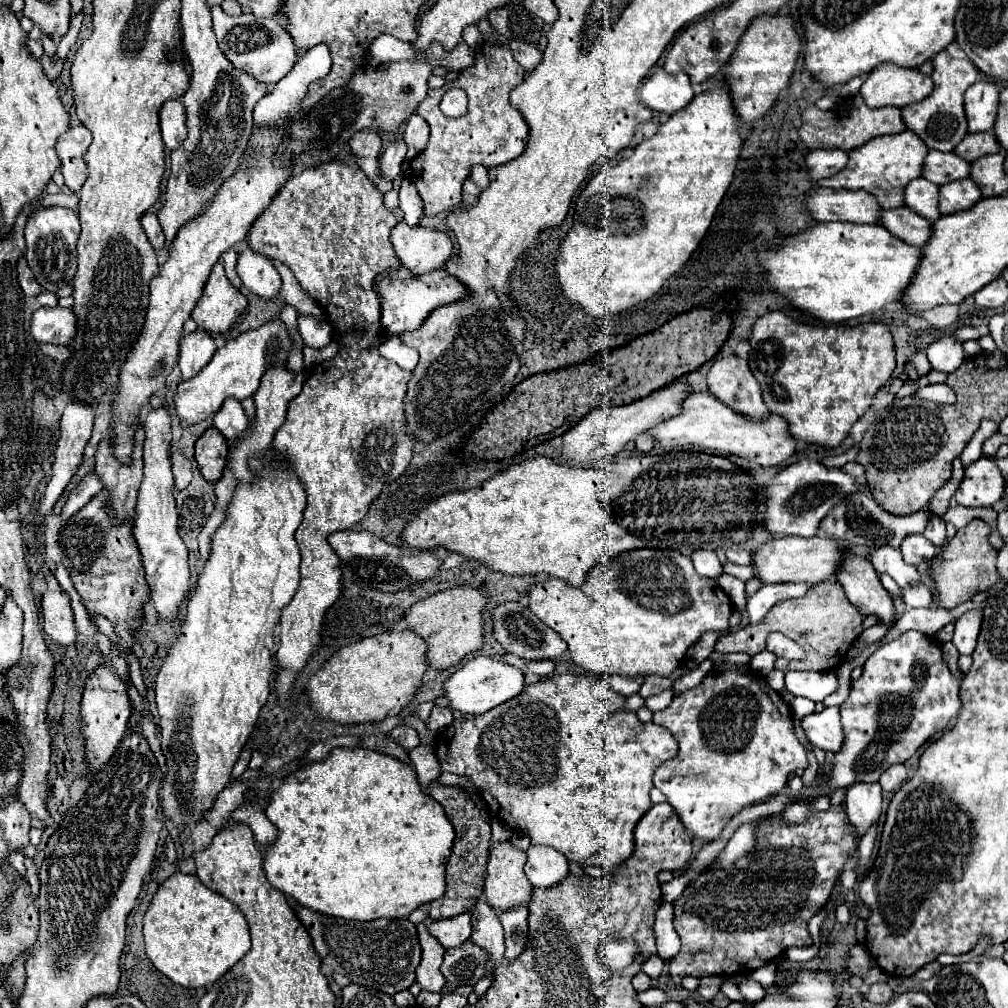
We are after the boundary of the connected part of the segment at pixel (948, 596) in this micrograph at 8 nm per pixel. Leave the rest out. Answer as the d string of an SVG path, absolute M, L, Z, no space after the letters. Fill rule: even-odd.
M973 519L967 527L955 533L955 537L949 541L945 551L939 551L937 561L933 565L935 569L933 577L941 607L945 609L957 607L959 603L967 601L971 595L979 591L987 591L989 587L1001 581L997 571L997 549L989 543L989 535L991 535L991 527L981 519Z

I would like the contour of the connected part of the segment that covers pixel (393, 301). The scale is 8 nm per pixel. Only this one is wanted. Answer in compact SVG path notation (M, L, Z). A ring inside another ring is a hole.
M399 269L393 271L393 275L378 275L373 289L381 301L381 325L389 335L399 335L417 329L435 307L463 299L467 293L467 289L445 269L431 271L429 275L409 275L409 271Z

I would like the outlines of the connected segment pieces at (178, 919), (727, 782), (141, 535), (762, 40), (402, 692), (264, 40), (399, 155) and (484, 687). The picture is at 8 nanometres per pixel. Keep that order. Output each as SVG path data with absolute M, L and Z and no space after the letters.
M179 871L159 885L143 917L143 933L145 951L155 969L187 989L215 983L251 949L245 915L227 897L205 887L197 875Z
M709 673L701 685L675 695L667 709L653 713L653 723L669 729L679 743L679 753L655 771L653 783L667 797L687 833L701 841L717 841L737 813L777 795L795 769L807 767L805 747L793 735L791 707L759 673Z
M165 407L147 411L143 419L145 427L145 453L143 453L143 483L139 489L139 501L135 507L135 527L133 535L139 543L139 551L143 555L143 567L147 573L147 583L151 587L153 605L159 613L159 617L167 623L175 621L179 617L179 607L183 605L187 593L189 593L189 553L179 537L179 525L177 525L177 511L175 511L175 499L171 495L173 487L173 473L171 473L171 459L169 459L169 447L171 447L171 419Z
M767 13L751 21L749 29L741 37L741 43L737 45L731 57L731 63L727 63L721 71L721 75L729 83L737 115L743 123L745 121L755 123L771 109L781 89L789 85L789 77L795 69L799 51L801 51L801 37L795 29L795 21L791 15Z
M401 629L401 631L385 631L381 635L363 639L349 647L339 649L307 683L307 695L311 699L313 711L321 717L331 719L335 723L367 723L367 721L383 721L389 715L401 713L407 707L423 679L423 673L429 669L427 663L427 643L415 631Z
M219 5L211 7L213 15L213 31L217 37L217 43L221 51L235 63L237 69L247 71L253 75L257 81L263 81L267 85L275 85L279 79L283 79L295 65L297 61L297 49L291 39L291 35L281 27L275 19L263 19L251 15L239 15L239 17L229 17L221 11Z
M395 133L395 139L391 141L391 145L379 157L379 173L381 173L383 179L395 181L399 177L405 153L407 153L405 141L403 141L401 133Z
M473 657L469 659L461 669L457 669L447 681L445 681L445 697L449 699L451 707L461 713L481 715L489 709L517 697L525 689L525 677L523 671L517 667L511 667L507 663L495 661L491 657Z

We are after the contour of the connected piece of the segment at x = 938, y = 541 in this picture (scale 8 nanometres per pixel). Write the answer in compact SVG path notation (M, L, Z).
M927 511L927 513L929 513L929 521L927 521L927 527L925 527L923 535L929 541L933 541L933 545L941 547L945 543L945 521L943 521L943 517L939 517L931 511Z

